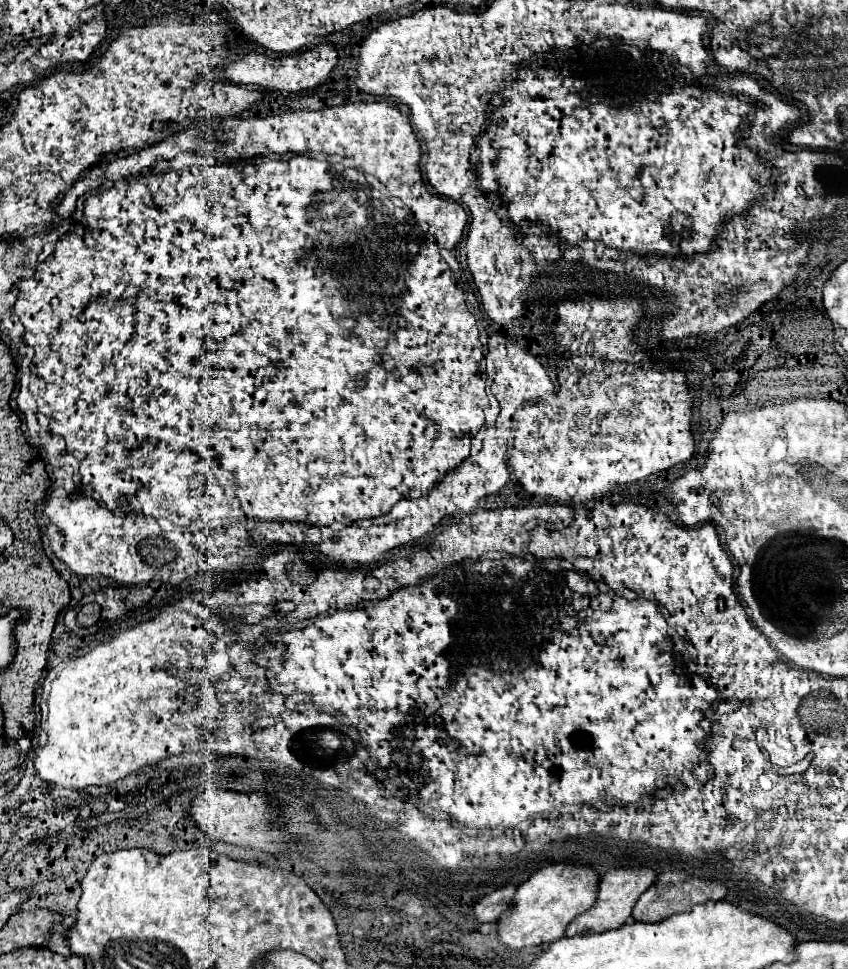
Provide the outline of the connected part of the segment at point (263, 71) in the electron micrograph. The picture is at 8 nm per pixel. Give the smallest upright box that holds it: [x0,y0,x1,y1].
[222,42,338,92]

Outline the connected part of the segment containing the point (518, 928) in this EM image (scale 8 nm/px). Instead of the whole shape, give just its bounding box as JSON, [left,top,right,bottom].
[498,864,598,950]

